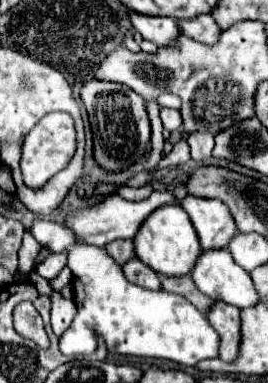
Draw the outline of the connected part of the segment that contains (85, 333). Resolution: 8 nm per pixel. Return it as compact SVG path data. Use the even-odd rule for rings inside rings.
M35 219L29 231L37 242L46 246L49 251L69 251L67 267L73 273L71 285L77 315L71 327L63 333L63 337L59 337L59 347L63 355L93 353L97 349L97 341L93 335L95 331L105 339L109 353L169 359L187 367L197 365L201 359L217 357L217 331L209 325L207 317L199 313L185 297L179 297L177 293L167 293L165 289L149 291L129 283L121 275L121 265L115 263L103 247L75 243L73 233L55 221Z

